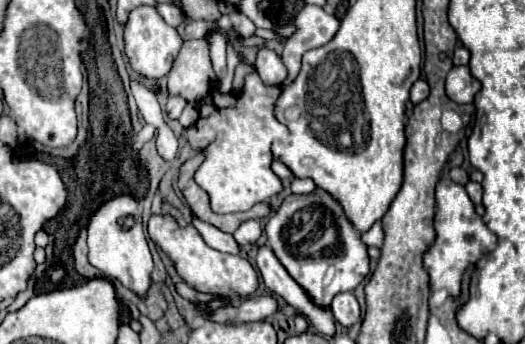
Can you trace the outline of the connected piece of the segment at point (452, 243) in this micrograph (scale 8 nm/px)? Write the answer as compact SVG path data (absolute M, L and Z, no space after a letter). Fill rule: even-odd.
M444 178L436 184L434 232L436 232L436 238L422 256L422 266L430 276L430 292L446 290L450 298L458 298L466 268L476 264L484 254L492 252L498 244L498 238L486 226L482 216L476 214L476 208L470 196L466 194L466 188L462 184L456 184Z

